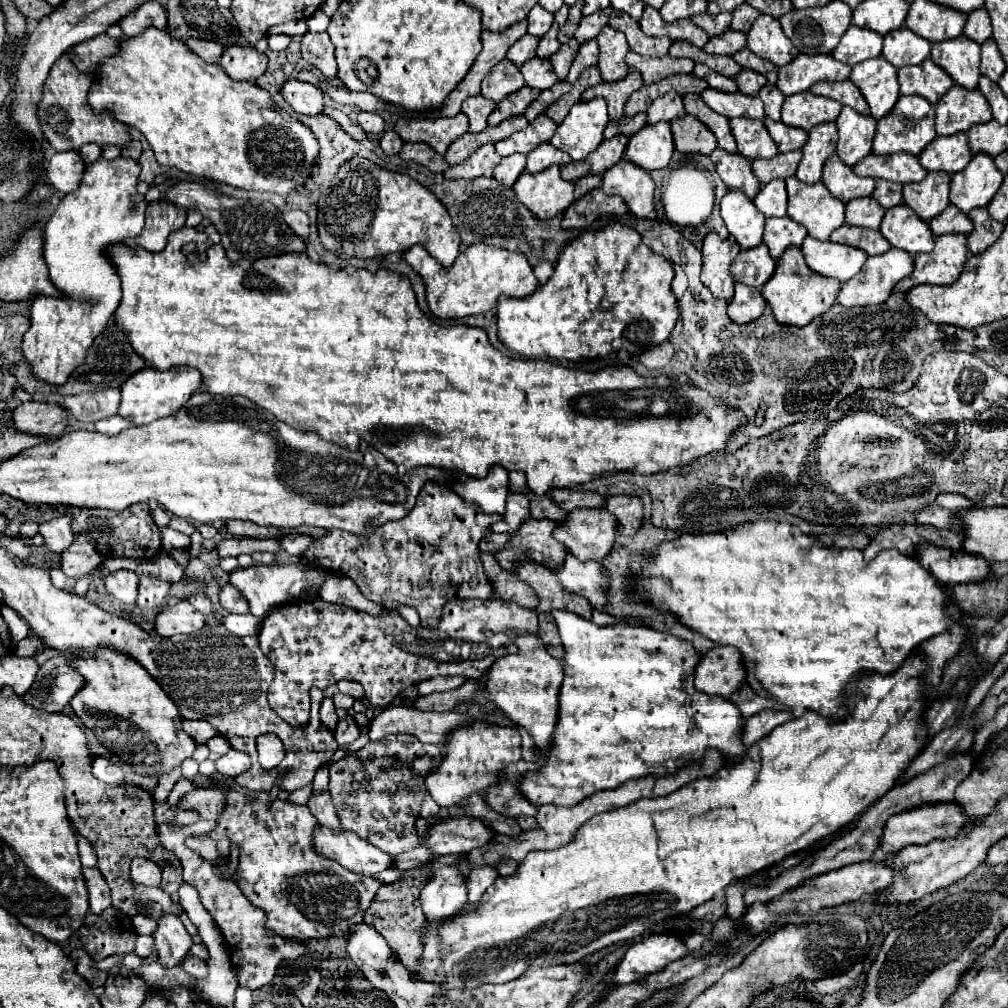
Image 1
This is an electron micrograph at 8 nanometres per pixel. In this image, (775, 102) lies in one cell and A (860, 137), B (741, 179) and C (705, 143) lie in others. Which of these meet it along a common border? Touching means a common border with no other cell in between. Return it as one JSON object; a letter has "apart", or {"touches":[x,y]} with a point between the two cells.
{"A":"apart","B":"apart","C":"apart"}

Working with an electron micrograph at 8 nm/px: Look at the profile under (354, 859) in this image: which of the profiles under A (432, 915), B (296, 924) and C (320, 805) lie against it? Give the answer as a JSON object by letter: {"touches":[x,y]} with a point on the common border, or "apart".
{"A":"apart","B":{"touches":[335,859]},"C":{"touches":[330,830]}}

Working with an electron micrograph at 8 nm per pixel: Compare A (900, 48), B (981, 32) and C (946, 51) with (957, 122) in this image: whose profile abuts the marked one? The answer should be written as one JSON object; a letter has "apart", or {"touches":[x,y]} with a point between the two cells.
{"A":"apart","B":"apart","C":{"touches":[964,86]}}

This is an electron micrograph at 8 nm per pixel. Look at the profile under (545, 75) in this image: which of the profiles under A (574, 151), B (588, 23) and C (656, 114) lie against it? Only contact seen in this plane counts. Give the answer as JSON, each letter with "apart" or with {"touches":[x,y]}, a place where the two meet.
{"A":"apart","B":"apart","C":"apart"}

